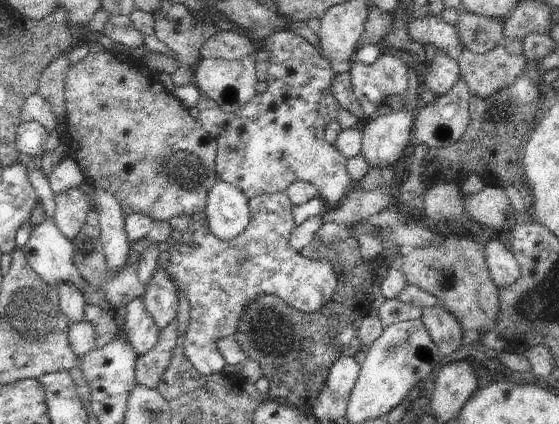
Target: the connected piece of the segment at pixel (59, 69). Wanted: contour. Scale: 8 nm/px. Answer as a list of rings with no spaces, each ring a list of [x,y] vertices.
[[[61,53],[47,66],[38,86],[38,93],[52,106],[52,111],[57,114],[56,118],[61,118],[65,114],[65,110],[63,110],[63,106],[65,106],[63,104],[64,84],[67,73],[72,66],[67,53]]]

